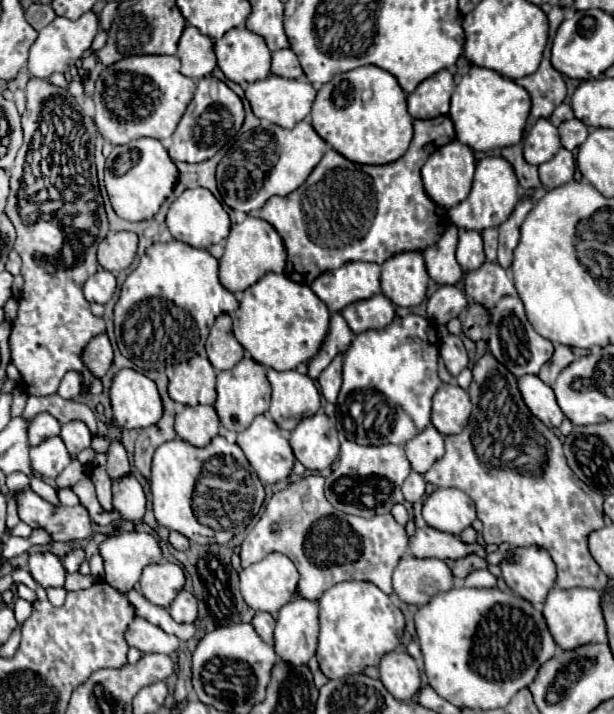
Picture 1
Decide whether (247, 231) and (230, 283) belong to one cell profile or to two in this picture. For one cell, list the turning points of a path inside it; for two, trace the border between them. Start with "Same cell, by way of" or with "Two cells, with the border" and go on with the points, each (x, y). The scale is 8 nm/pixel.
Same cell, by way of (233, 257)

